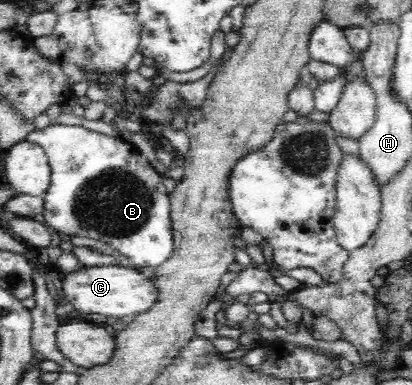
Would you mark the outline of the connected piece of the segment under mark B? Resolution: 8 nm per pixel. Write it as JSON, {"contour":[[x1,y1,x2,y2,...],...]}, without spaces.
{"contour":[[50,124,50,131,48,127,41,130,34,130,26,136,26,140,34,142,36,145,45,149,47,160,50,164,51,177,50,177,50,187,48,187,45,193,45,205,43,209,43,216,45,219,45,224,48,227,58,233,64,235,80,235,90,237,90,239,98,239,102,243,107,243,110,247,113,247,121,253,127,256,132,264,139,267,158,267,162,265,163,261,166,261,170,257,171,253,174,251,174,234,171,228,170,219,170,194,166,190,164,183,162,182,162,174,160,174,156,169,148,162,148,159,144,157,136,148,134,143,127,142,123,137,111,137,110,135,105,135,104,133,91,131,86,129,86,127,80,125,63,125,63,124]]}

